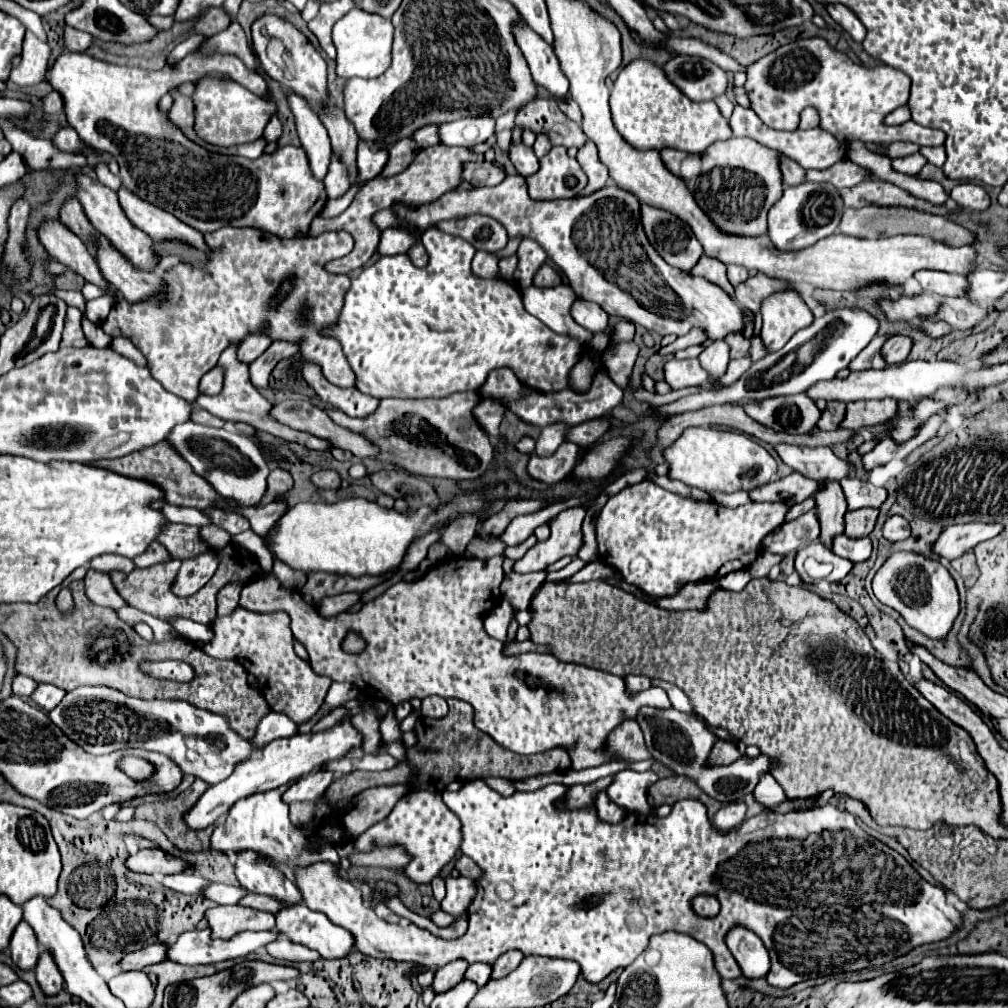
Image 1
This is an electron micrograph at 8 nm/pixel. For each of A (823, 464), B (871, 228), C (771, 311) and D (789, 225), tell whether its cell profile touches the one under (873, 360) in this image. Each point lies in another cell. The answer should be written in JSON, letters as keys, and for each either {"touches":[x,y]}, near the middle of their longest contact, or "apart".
{"A":"apart","B":"apart","C":"apart","D":"apart"}

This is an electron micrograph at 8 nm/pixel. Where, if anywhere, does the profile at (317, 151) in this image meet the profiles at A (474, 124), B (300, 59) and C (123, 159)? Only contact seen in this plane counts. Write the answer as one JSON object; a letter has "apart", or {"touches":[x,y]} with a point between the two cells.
{"A":"apart","B":{"touches":[303,98]},"C":{"touches":[309,164]}}

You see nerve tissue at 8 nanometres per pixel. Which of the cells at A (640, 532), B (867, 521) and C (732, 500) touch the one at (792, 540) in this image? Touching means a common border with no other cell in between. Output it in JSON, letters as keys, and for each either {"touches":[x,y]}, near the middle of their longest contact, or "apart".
{"A":{"touches":[770,533]},"B":"apart","C":"apart"}

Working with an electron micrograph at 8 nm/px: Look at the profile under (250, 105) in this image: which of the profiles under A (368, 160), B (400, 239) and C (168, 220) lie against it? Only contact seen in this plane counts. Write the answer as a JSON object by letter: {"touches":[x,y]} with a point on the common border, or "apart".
{"A":"apart","B":"apart","C":"apart"}

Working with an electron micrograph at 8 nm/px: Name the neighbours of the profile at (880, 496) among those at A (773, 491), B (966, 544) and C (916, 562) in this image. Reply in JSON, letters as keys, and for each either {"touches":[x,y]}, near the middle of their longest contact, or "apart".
{"A":"apart","B":"apart","C":"apart"}

